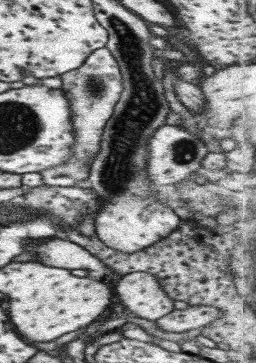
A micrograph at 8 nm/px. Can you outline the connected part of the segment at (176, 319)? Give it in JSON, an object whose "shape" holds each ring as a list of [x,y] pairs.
{"shape":[[[193,305],[186,309],[173,309],[158,319],[156,327],[164,332],[183,333],[192,329],[202,329],[221,317],[221,311],[212,306]]]}

